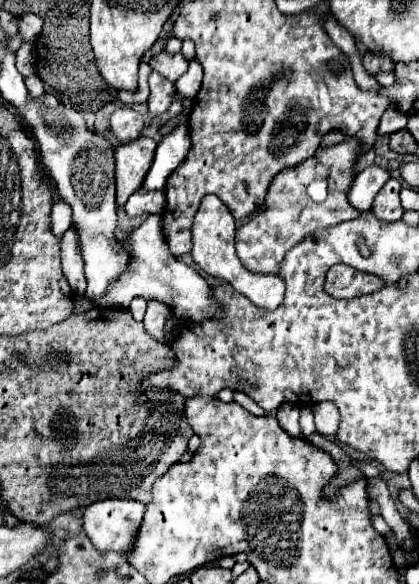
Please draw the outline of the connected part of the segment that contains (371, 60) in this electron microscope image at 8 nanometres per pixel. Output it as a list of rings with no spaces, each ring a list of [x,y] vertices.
[[[367,52],[365,56],[363,56],[363,66],[365,66],[365,70],[373,76],[375,72],[393,72],[393,62],[391,62],[391,58],[389,56],[385,56],[385,54],[381,54],[381,52]]]

